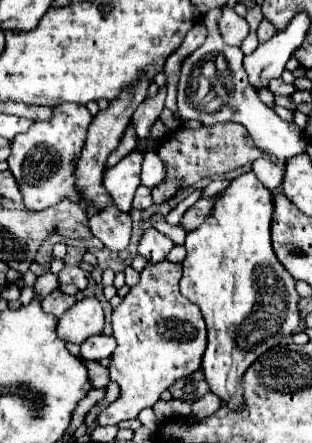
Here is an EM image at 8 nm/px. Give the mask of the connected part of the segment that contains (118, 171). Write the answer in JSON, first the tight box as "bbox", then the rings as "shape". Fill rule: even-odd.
{"bbox":[104,150,142,212],"shape":[[[134,150],[126,158],[122,158],[116,166],[104,172],[104,188],[114,198],[114,204],[122,212],[130,212],[132,198],[136,188],[140,186],[140,166],[142,166],[142,152]]]}

